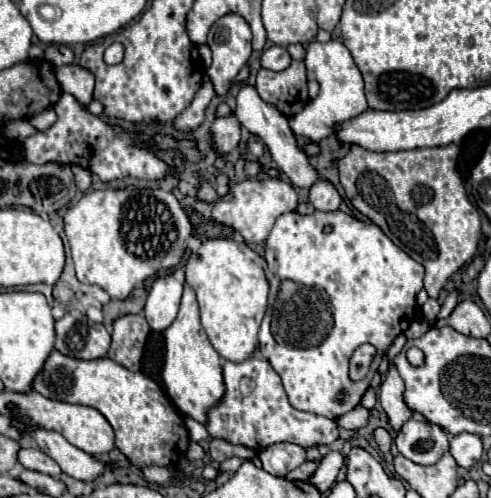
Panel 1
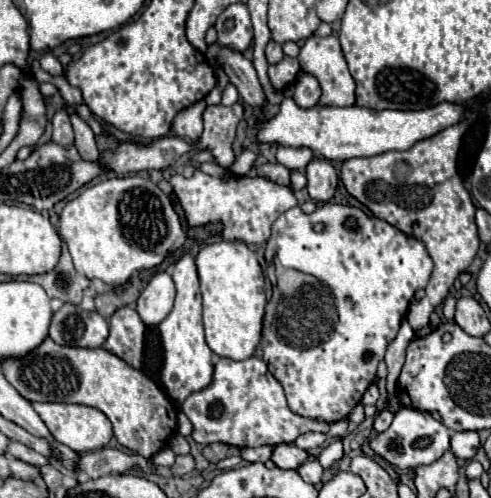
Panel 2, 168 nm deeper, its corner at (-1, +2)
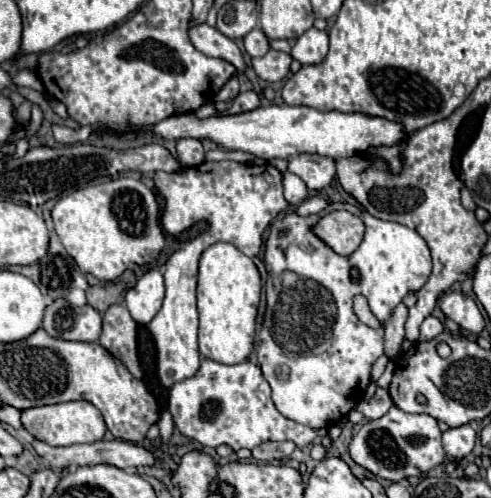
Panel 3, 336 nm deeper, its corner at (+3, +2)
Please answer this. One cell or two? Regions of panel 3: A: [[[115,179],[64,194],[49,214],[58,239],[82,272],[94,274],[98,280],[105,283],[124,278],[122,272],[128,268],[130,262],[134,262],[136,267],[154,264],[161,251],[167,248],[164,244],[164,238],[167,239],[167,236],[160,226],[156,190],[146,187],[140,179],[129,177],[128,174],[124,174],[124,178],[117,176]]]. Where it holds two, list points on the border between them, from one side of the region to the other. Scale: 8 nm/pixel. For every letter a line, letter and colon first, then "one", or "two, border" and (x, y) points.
A: one

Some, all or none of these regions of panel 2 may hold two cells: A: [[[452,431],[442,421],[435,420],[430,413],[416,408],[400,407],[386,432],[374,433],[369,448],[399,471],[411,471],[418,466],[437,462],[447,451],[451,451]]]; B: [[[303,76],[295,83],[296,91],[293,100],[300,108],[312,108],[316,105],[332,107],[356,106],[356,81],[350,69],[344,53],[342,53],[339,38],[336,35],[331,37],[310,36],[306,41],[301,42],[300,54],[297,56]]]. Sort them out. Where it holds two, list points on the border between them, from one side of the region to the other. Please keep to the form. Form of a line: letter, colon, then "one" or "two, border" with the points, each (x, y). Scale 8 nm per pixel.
A: one
B: two, border (305, 73), (309, 73), (318, 83), (320, 88), (318, 104)

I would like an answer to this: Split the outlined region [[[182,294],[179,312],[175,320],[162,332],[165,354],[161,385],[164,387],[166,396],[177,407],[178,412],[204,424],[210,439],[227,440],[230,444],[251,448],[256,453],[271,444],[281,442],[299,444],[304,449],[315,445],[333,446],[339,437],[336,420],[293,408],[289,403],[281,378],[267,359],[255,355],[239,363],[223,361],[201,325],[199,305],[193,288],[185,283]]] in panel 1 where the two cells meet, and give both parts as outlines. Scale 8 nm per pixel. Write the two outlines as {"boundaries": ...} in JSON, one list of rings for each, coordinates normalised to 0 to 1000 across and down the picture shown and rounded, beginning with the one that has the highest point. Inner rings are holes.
{"boundaries":[[[[377,568],[371,590],[356,643],[330,667],[336,711],[328,773],[334,777],[338,795],[360,817],[363,827],[418,853],[422,825],[446,809],[458,787],[454,721],[434,699],[409,653],[405,612],[393,578]]],[[[519,713],[487,729],[454,725],[452,747],[458,787],[446,809],[422,825],[418,861],[428,882],[462,884],[468,892],[511,900],[521,910],[572,888],[609,892],[625,902],[642,894],[678,896],[688,884],[684,843],[593,815],[572,759],[544,721]]]]}

